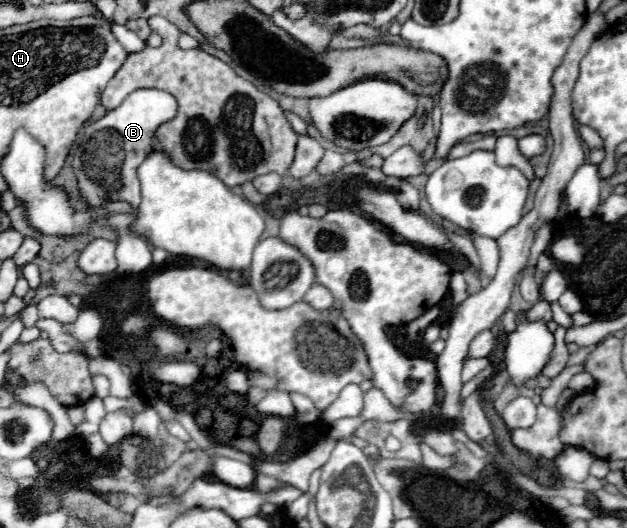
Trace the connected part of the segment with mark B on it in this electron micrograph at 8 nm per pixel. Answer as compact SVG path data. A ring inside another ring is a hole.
M134 90L116 110L110 110L102 120L86 124L84 142L80 142L80 156L76 156L72 162L82 200L86 204L96 206L104 198L128 200L134 206L140 204L140 182L136 178L136 166L148 152L154 150L156 128L172 120L172 116L176 116L176 108L176 98L164 90Z

